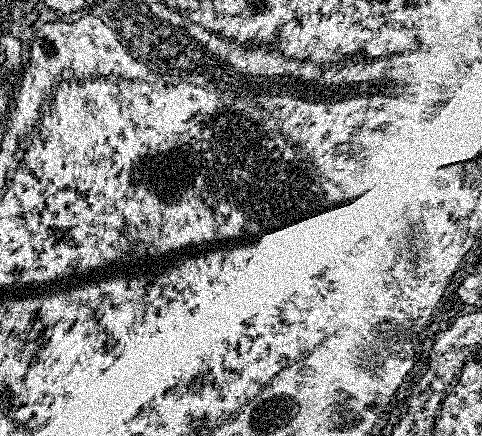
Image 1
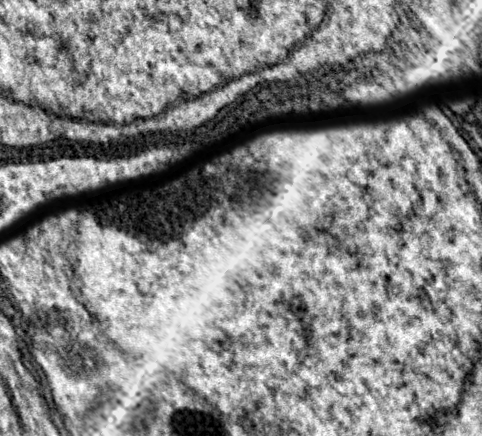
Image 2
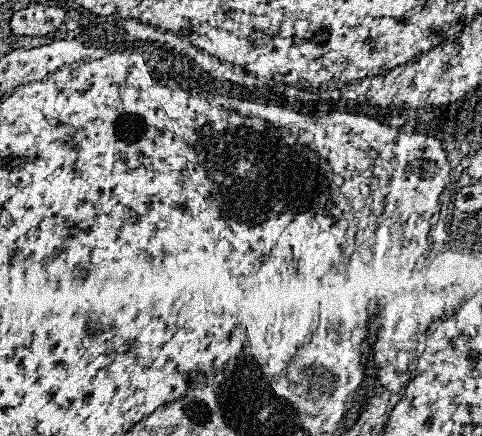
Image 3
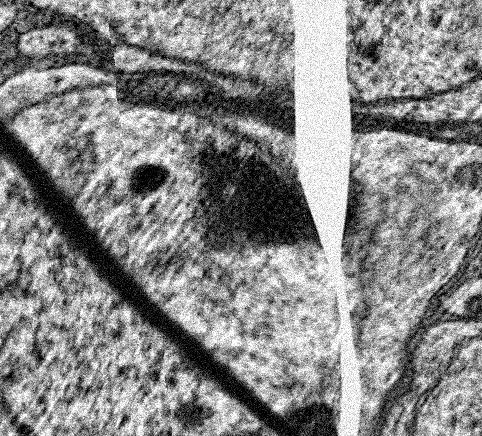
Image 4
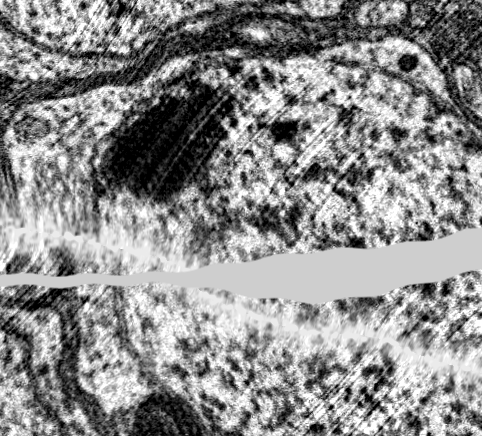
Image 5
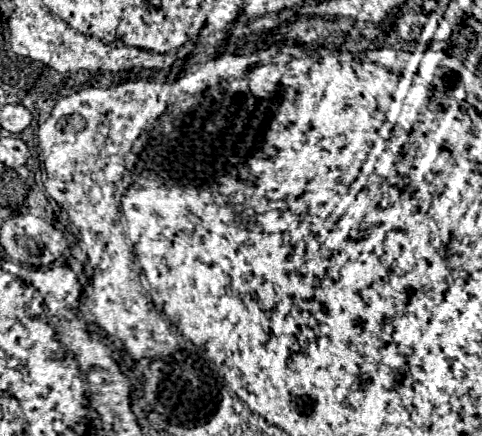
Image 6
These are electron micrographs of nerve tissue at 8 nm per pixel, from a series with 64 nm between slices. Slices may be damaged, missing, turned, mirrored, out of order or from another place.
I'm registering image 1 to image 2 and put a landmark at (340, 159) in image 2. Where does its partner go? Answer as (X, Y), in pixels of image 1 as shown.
(106, 176)

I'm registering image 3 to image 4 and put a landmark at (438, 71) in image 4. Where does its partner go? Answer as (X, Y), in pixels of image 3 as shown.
(399, 40)

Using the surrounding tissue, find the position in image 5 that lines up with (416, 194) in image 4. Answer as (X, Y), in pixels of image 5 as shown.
(75, 140)

